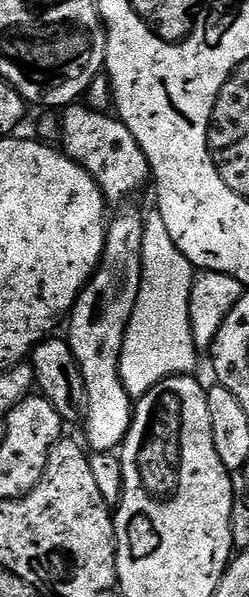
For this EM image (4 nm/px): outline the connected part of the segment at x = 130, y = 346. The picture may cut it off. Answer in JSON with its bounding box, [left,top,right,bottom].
[121,210,199,397]

